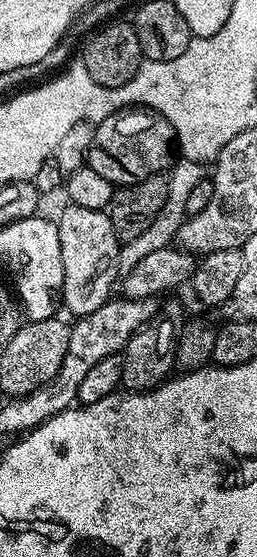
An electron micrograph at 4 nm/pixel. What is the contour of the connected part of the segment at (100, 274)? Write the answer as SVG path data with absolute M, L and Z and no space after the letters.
M64 204L57 216L59 238L61 239L61 271L63 287L61 305L78 319L97 311L106 301L112 300L111 288L116 288L121 277L119 250L121 242L111 222L110 212L89 207Z

